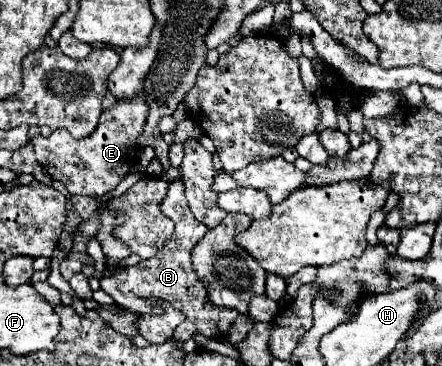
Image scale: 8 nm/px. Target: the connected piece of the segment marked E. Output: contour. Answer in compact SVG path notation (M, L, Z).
M139 94L139 98L133 98L133 102L117 102L115 108L103 110L99 126L87 138L71 140L71 134L67 130L53 130L51 136L39 135L31 143L39 164L53 180L63 182L71 194L103 196L111 192L131 170L135 158L133 154L137 152L137 136L143 130L145 118L145 96Z

